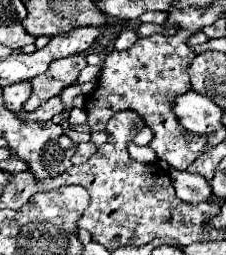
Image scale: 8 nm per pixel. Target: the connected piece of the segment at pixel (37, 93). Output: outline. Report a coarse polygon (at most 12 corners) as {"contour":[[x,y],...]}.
{"contour":[[83,55],[53,61],[31,79],[33,93],[23,109],[41,103],[75,85],[87,61]]}

